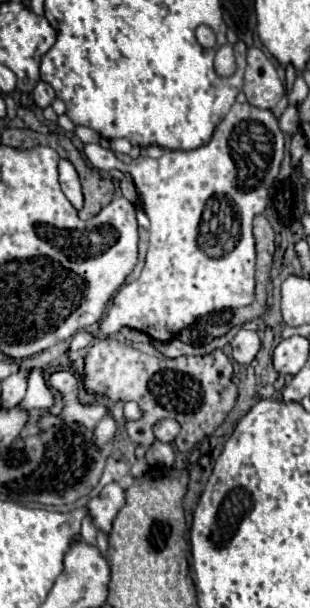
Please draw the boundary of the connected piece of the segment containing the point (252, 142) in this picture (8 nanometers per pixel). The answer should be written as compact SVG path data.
M234 103L222 121L216 127L212 139L198 149L166 149L158 159L138 157L130 165L118 161L110 149L100 145L86 145L84 155L96 169L120 169L132 177L144 213L150 219L150 245L146 253L146 265L138 281L122 285L114 295L108 315L100 321L100 333L104 337L118 333L122 327L132 327L160 343L168 343L176 337L178 331L192 325L206 313L246 307L254 301L256 251L252 219L266 209L270 187L284 157L284 135L272 111L260 111L250 103Z

